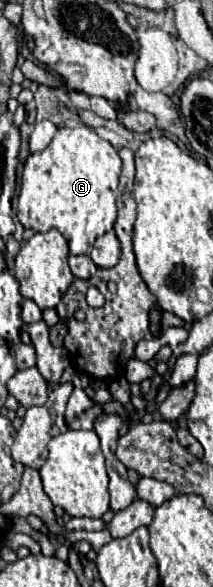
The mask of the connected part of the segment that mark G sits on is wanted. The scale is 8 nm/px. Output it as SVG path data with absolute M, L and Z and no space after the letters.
M86 125L58 127L58 133L54 135L52 143L44 151L32 153L24 163L16 215L26 229L40 233L52 227L58 229L70 245L70 255L88 255L88 251L92 251L92 243L96 241L96 237L112 231L114 227L116 187L120 171L122 171L122 159L118 151L108 141L100 139L94 129Z

